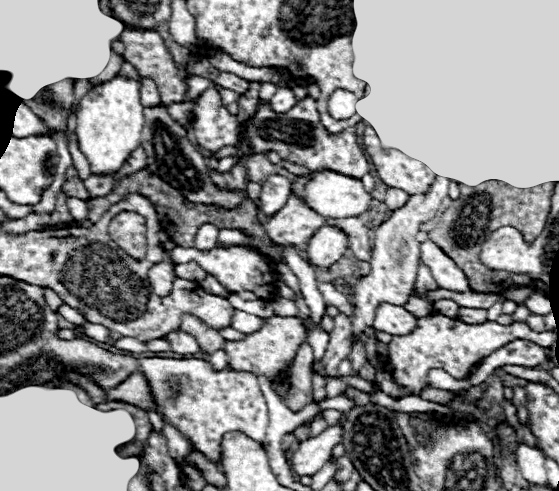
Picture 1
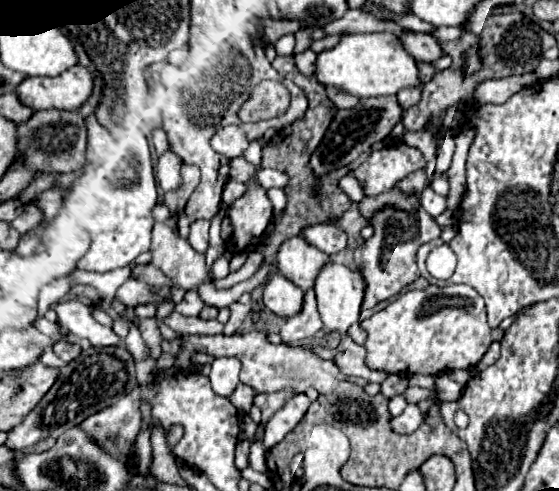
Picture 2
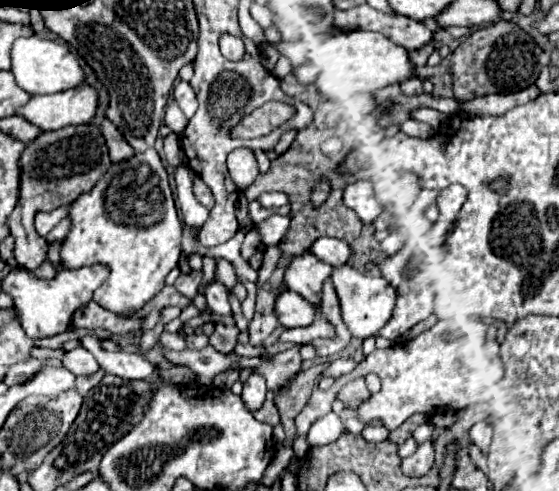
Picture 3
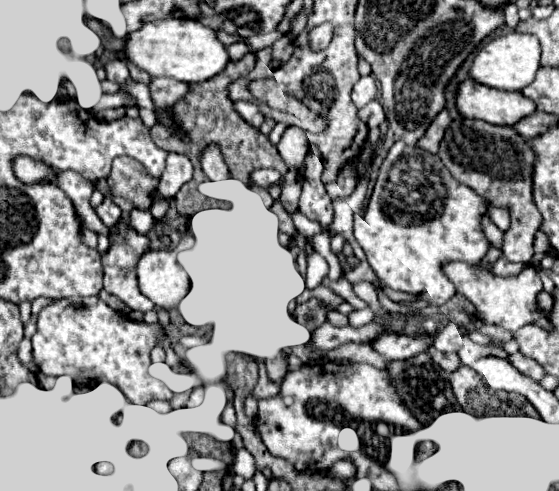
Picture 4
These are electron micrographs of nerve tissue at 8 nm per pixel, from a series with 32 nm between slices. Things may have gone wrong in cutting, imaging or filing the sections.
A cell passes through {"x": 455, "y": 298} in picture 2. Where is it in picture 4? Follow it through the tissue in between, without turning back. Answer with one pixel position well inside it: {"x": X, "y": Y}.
{"x": 80, "y": 339}

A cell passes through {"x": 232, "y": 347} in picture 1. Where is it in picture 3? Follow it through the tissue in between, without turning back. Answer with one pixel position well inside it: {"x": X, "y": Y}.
{"x": 187, "y": 284}

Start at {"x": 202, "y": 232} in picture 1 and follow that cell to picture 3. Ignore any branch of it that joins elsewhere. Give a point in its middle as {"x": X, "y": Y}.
{"x": 269, "y": 200}

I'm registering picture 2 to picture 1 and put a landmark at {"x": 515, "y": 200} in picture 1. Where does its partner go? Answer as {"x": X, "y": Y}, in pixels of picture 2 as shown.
{"x": 375, "y": 449}

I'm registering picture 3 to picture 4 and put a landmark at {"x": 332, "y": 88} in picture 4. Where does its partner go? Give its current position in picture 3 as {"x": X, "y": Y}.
{"x": 216, "y": 96}

